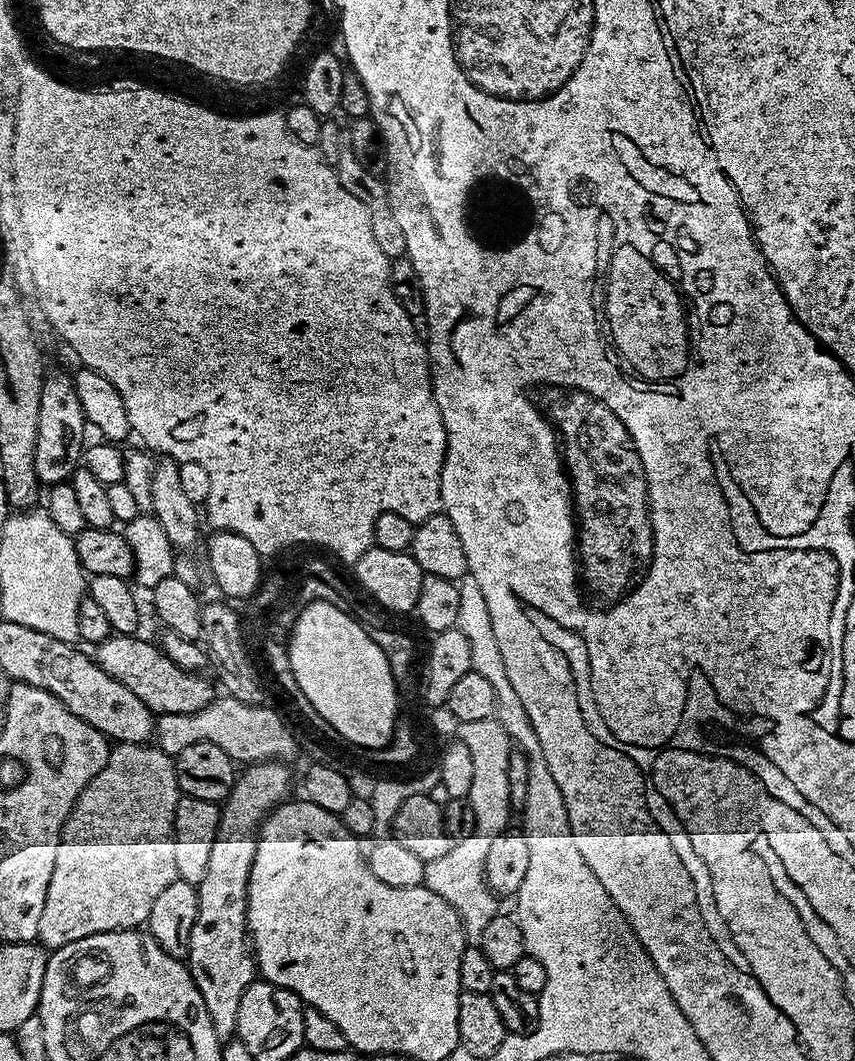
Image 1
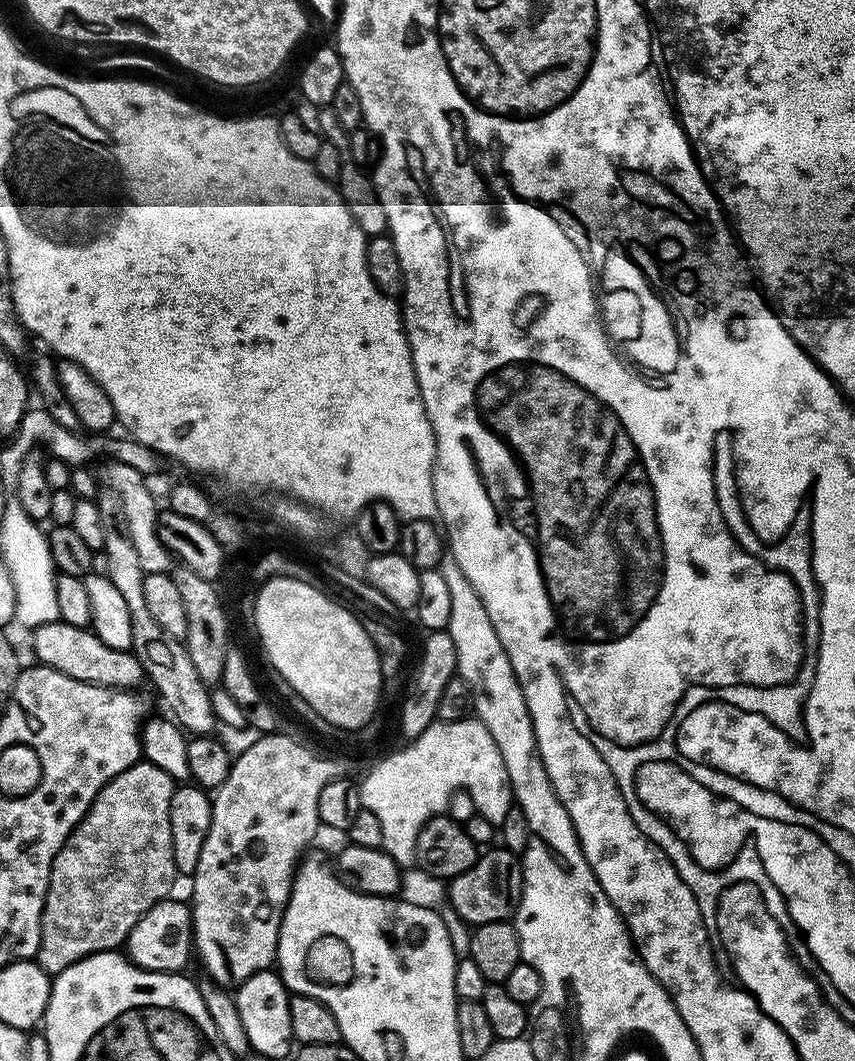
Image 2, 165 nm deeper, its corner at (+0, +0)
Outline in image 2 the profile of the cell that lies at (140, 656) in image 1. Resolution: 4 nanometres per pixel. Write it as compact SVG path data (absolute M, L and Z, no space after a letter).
M44 624L35 629L36 656L41 665L58 670L70 678L87 684L101 684L107 688L139 689L142 673L138 658L131 651L123 652L106 646L96 633L88 628L75 628L69 624Z

